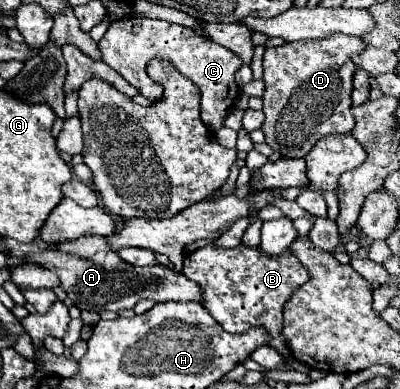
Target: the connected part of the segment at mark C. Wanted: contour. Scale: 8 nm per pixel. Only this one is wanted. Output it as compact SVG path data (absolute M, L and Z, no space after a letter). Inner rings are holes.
M125 17L109 25L107 33L99 41L99 49L101 49L103 61L109 67L121 73L131 85L141 89L141 95L153 101L159 101L163 97L163 85L153 81L147 75L147 63L151 59L169 61L179 73L183 73L199 87L201 99L203 99L203 123L211 131L223 125L223 117L227 109L233 107L237 101L239 87L235 83L235 73L243 65L243 59L239 59L239 55L231 55L227 47L197 35L189 27L169 23L169 21L159 21L159 19L147 19L147 17Z

